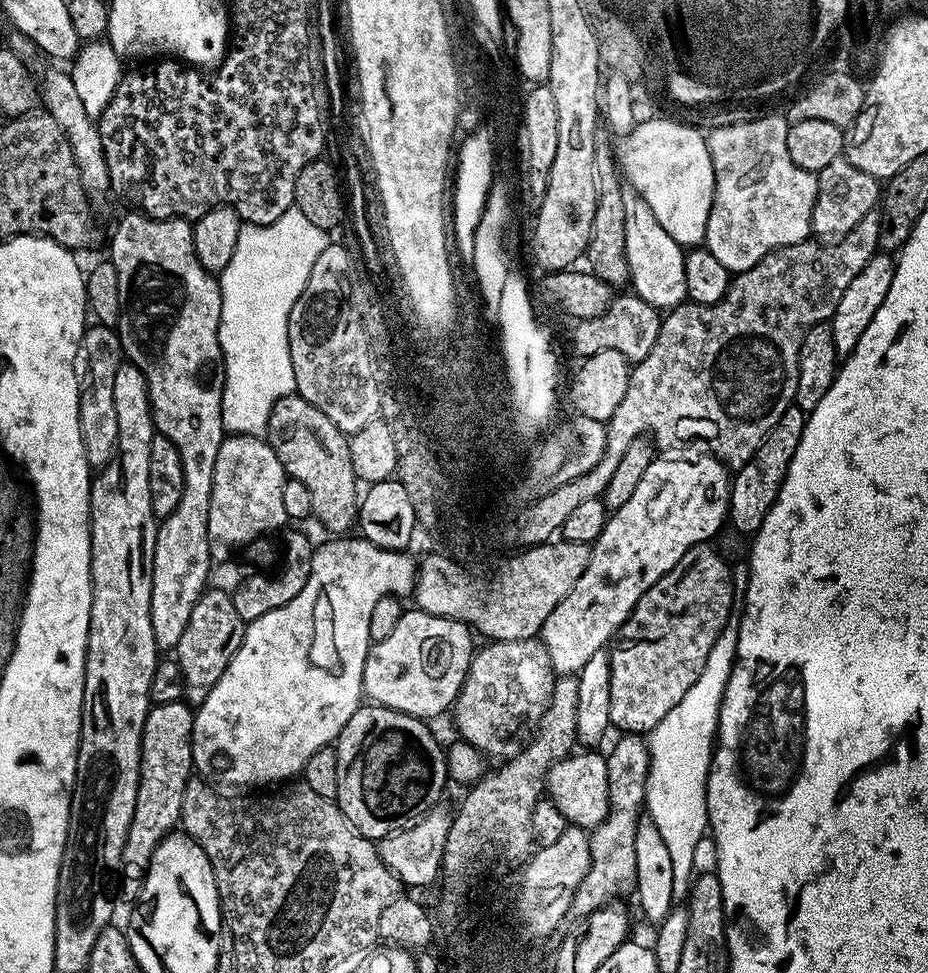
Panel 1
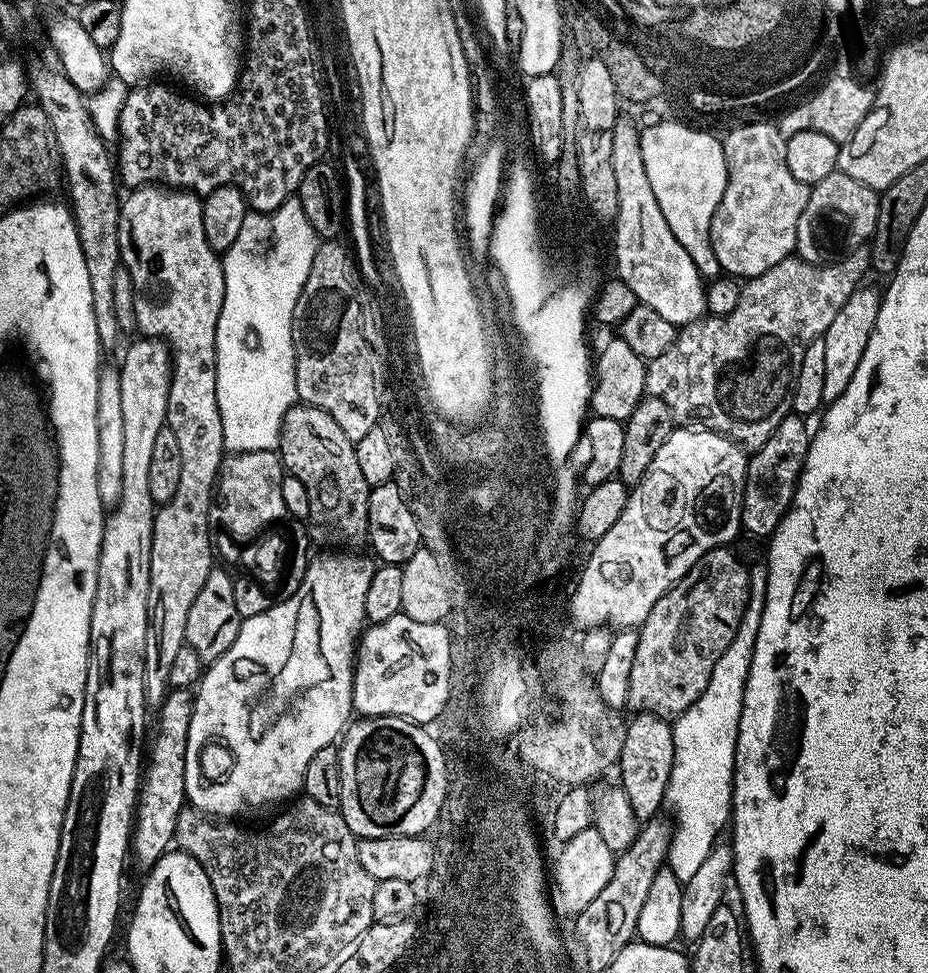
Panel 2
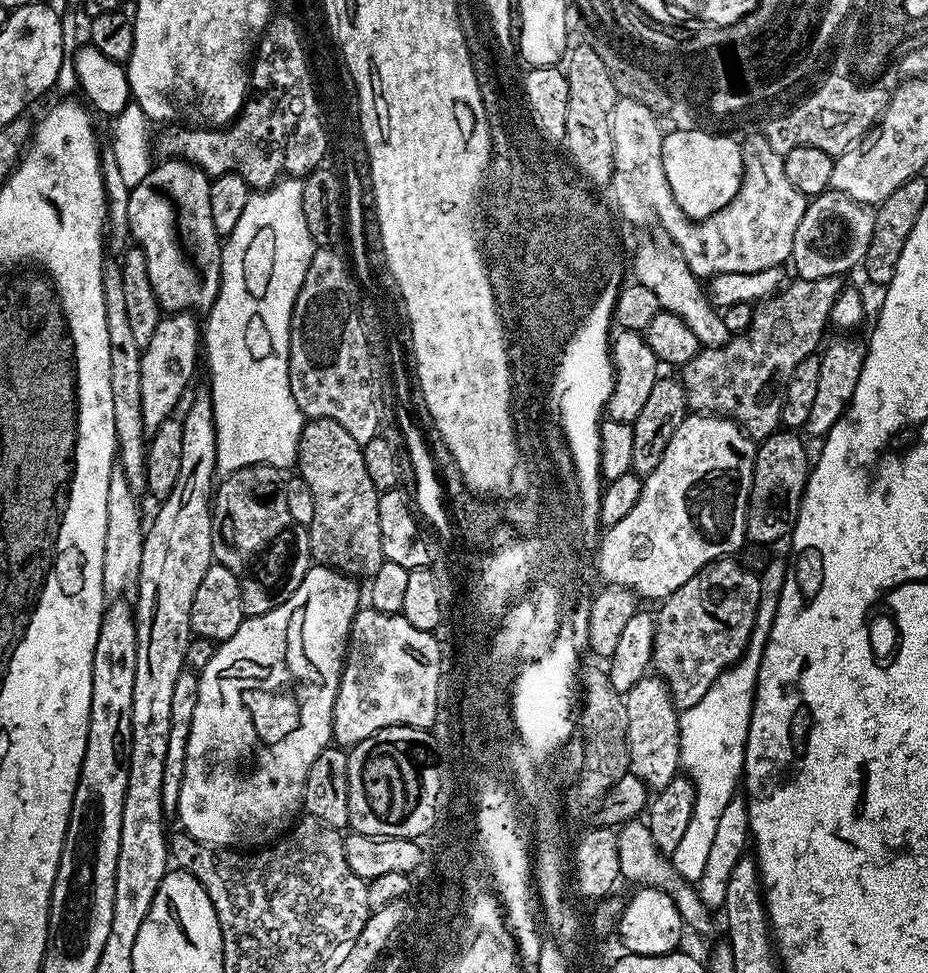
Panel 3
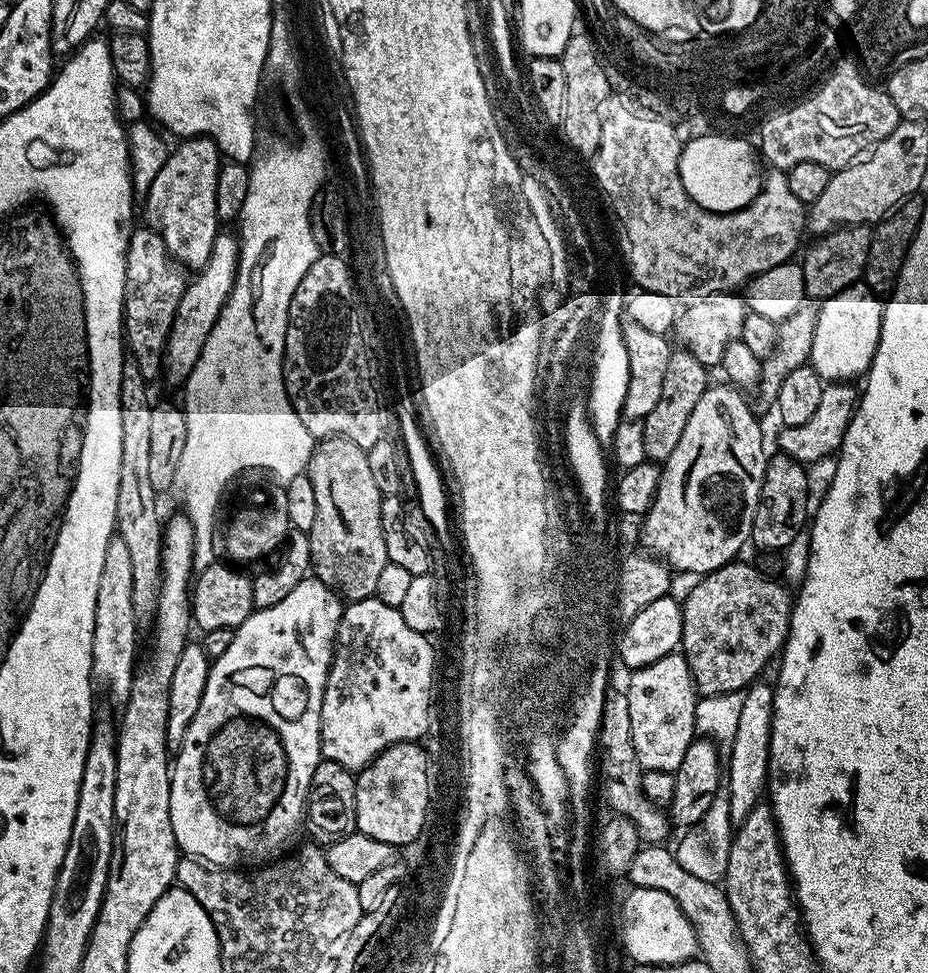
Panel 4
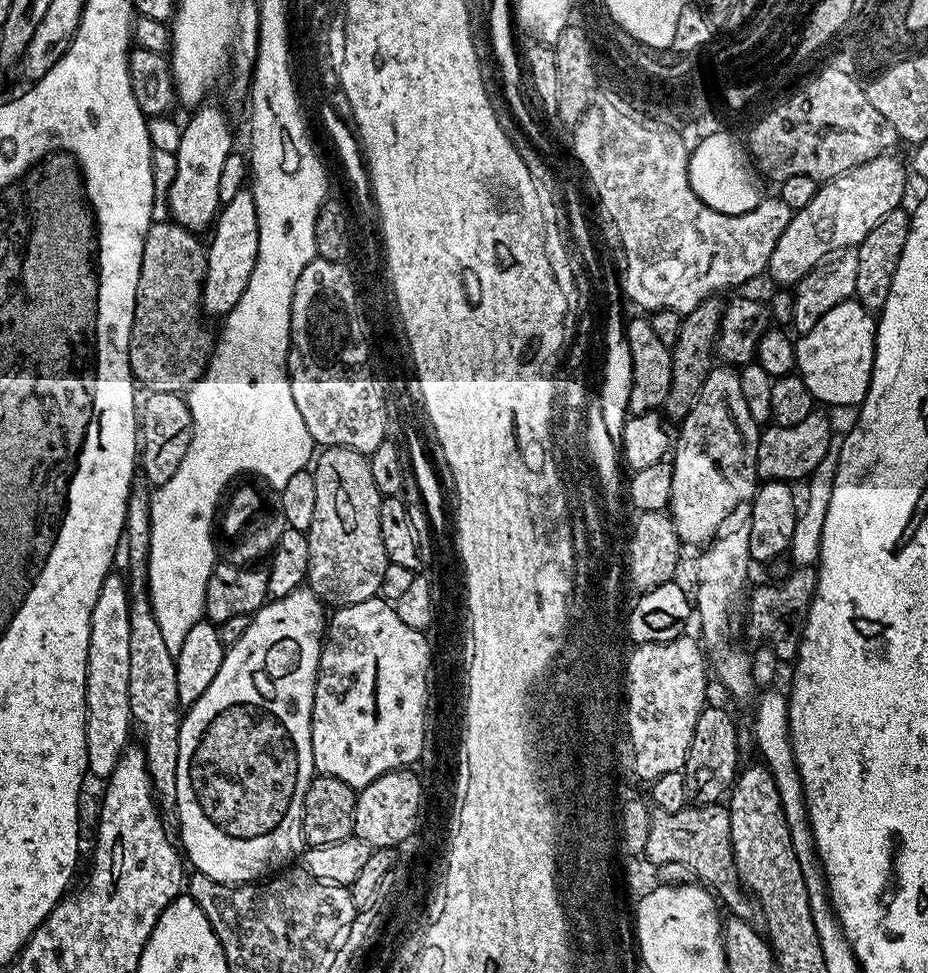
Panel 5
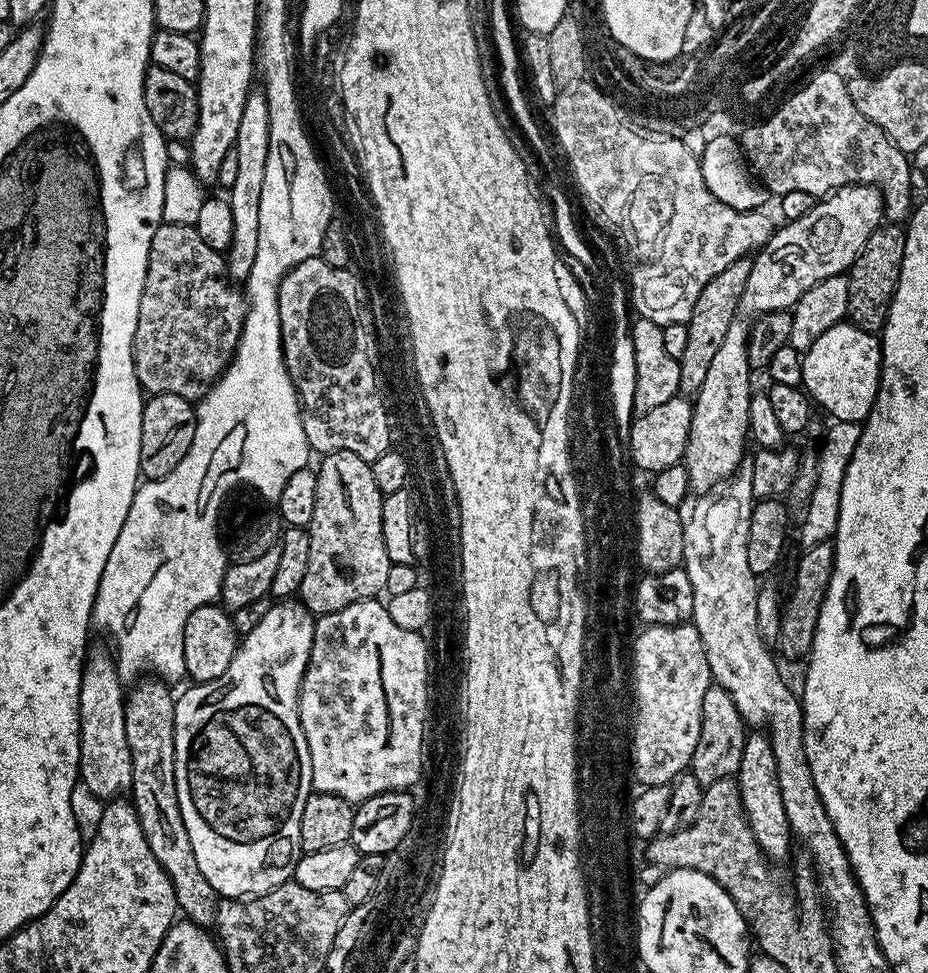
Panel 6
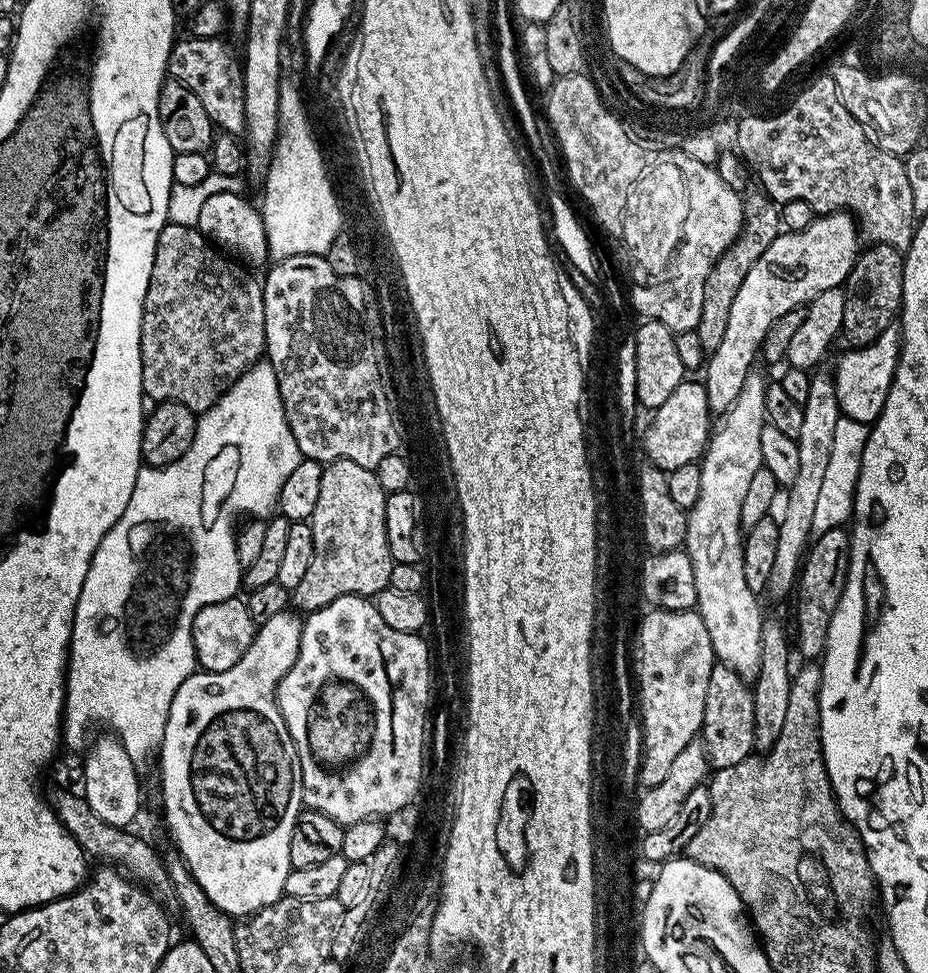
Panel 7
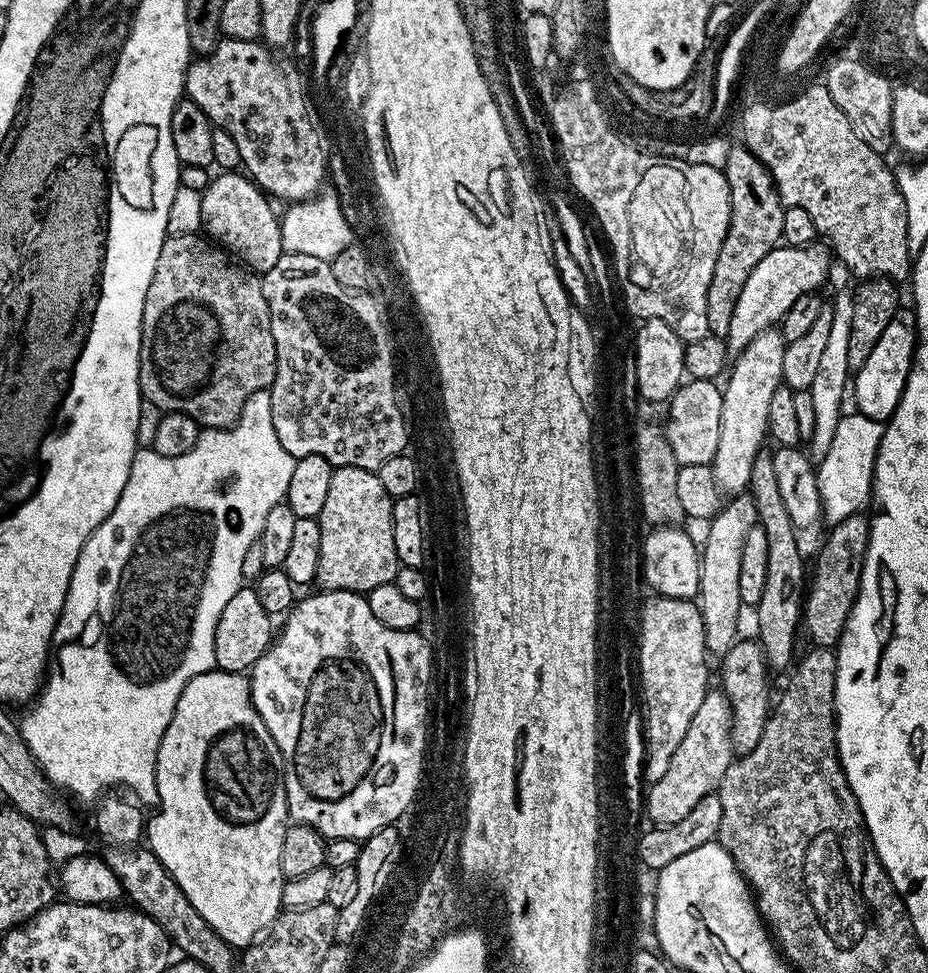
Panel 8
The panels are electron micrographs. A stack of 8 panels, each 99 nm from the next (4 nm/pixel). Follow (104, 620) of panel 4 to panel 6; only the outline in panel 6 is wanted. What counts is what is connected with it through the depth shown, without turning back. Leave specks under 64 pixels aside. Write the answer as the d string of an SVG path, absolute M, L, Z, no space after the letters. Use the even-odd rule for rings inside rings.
M89 647L84 662L84 671L80 674L80 779L100 799L107 802L120 798L132 787L132 759L130 746L126 742L126 718L124 702L126 688L120 679L120 671L116 669L116 658L111 651L104 648Z

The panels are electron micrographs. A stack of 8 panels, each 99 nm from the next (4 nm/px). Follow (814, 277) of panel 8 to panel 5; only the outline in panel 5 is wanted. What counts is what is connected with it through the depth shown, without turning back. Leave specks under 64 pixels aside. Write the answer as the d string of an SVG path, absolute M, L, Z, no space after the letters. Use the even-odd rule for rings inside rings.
M885 154L833 180L823 181L816 189L814 202L793 211L792 221L782 230L782 238L778 238L778 246L770 256L767 275L772 275L776 284L794 286L821 260L846 248L856 248L890 210L905 203L907 175L905 161L903 164L896 154ZM713 367L700 397L679 425L680 437L670 460L674 486L670 486L667 511L676 523L681 545L711 544L721 535L724 519L739 504L747 505L756 494L756 455L762 428L750 416L739 378L740 373L735 367Z

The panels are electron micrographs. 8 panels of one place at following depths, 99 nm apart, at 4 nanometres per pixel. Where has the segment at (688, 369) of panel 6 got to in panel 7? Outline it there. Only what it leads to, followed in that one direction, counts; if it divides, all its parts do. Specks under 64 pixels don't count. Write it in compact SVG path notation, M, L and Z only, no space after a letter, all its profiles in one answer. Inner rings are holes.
M763 190L755 191L743 197L744 221L740 227L740 233L736 235L729 248L721 254L718 262L714 262L706 278L706 286L700 299L698 326L694 331L698 334L705 353L708 354L722 343L722 338L726 335L726 321L730 318L730 306L734 306L734 294L738 294L746 274L750 274L754 262L758 262L758 258L766 254L770 242L774 242L774 238L778 238L782 231L780 209L776 201L768 197L767 192Z

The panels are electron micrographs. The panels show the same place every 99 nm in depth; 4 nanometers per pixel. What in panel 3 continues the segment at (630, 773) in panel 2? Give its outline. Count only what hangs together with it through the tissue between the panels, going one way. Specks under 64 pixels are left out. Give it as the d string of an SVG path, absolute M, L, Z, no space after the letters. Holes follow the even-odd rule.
M649 674L624 696L628 719L628 767L649 789L665 788L681 771L680 712L663 680Z

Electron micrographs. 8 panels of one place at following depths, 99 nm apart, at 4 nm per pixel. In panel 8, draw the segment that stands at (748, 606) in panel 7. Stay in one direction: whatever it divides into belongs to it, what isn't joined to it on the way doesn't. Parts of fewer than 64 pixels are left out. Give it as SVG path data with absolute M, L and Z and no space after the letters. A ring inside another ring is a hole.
M779 331L759 332L754 342L750 342L750 346L743 348L735 357L727 373L728 385L725 383L722 388L722 430L718 434L718 450L711 462L714 478L725 493L740 494L748 488L754 458L762 454L763 448L760 447L764 440L769 439L770 397L784 379L784 345L784 337Z

